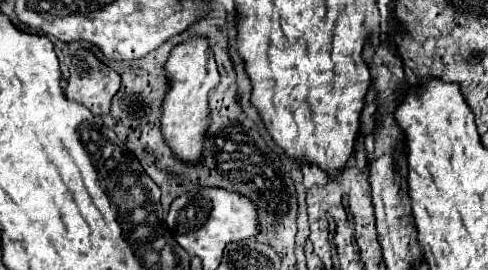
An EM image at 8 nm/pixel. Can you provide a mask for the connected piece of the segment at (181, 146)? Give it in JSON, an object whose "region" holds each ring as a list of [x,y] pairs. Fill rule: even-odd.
{"region":[[[191,36],[189,40],[177,44],[165,62],[165,76],[169,82],[169,90],[165,94],[161,112],[163,140],[177,160],[199,164],[205,146],[205,132],[209,130],[211,120],[207,94],[219,84],[219,72],[209,40],[205,36]]]}

